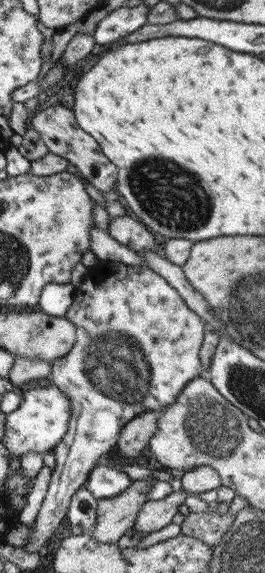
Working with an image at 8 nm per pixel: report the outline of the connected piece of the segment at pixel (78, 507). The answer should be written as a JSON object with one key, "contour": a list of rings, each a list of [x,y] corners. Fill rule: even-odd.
{"contour":[[[85,485],[72,495],[67,517],[70,525],[81,525],[86,534],[95,528],[97,499]]]}

